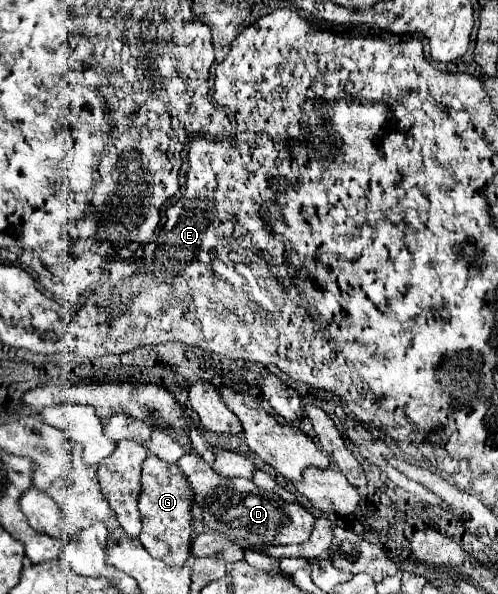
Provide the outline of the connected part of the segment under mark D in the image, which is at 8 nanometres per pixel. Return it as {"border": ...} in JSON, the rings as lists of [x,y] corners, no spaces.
{"border":[[[186,453],[178,465],[186,473],[190,487],[194,489],[194,501],[202,505],[202,517],[210,531],[216,531],[230,541],[244,539],[252,547],[270,547],[270,545],[292,545],[306,543],[316,517],[298,503],[286,503],[274,493],[264,491],[254,485],[252,479],[232,477],[230,481],[220,479],[208,463],[196,453]]]}

